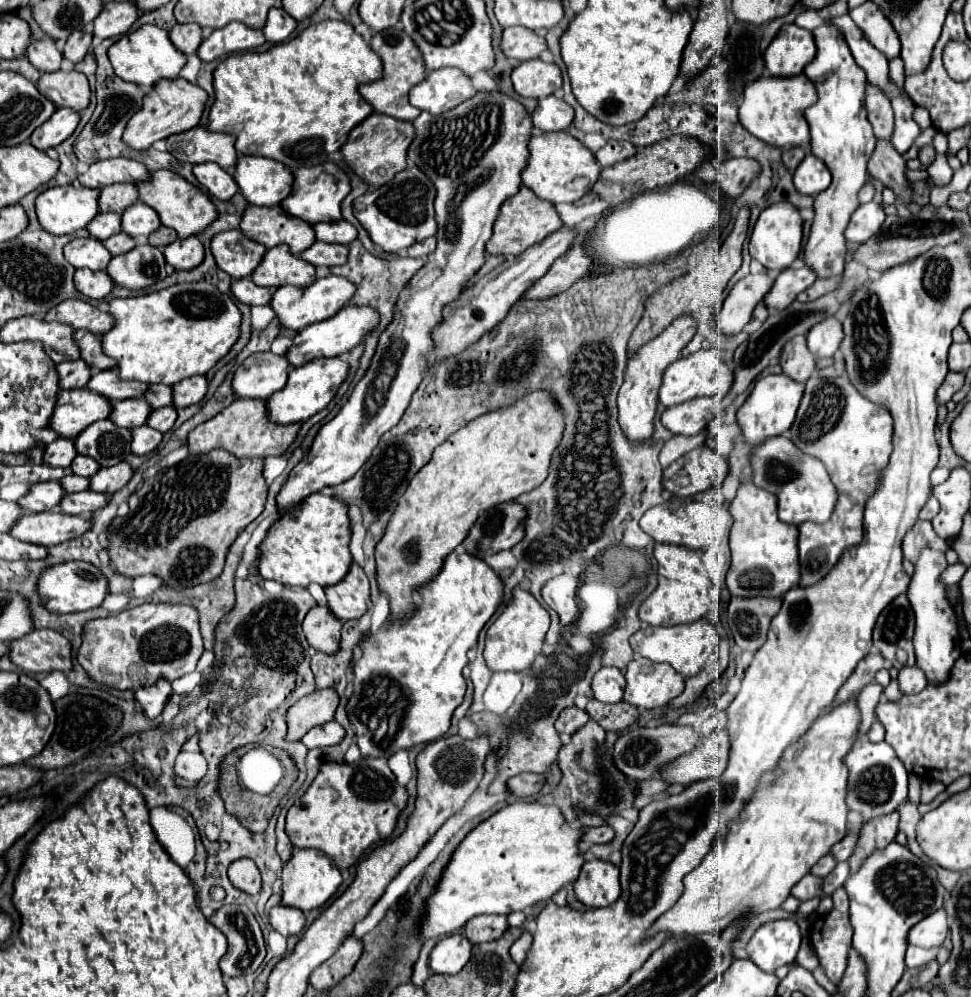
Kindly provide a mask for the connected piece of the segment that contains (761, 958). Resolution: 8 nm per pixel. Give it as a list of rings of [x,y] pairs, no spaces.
[[[779,919],[761,925],[747,943],[753,963],[765,973],[791,963],[799,951],[801,933],[795,919]]]

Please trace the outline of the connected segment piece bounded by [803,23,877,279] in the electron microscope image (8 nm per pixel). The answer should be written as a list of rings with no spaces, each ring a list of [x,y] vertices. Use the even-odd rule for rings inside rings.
[[[821,25],[813,31],[817,55],[805,67],[805,75],[817,89],[817,103],[805,109],[805,119],[811,127],[811,151],[829,167],[833,183],[829,189],[815,197],[815,221],[811,227],[809,241],[805,245],[805,263],[815,269],[817,277],[827,279],[843,273],[845,267],[845,237],[843,231],[849,223],[851,213],[857,209],[857,193],[867,181],[867,159],[875,147],[875,135],[867,121],[863,105],[865,93],[865,71],[853,61],[845,39],[833,25]]]

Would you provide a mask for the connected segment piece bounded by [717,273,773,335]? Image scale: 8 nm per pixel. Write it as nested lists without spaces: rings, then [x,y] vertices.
[[[765,273],[747,275],[741,281],[737,281],[725,299],[725,305],[721,307],[721,311],[717,311],[719,331],[723,335],[741,333],[743,327],[751,321],[755,305],[765,297],[771,285],[773,279],[769,279]]]

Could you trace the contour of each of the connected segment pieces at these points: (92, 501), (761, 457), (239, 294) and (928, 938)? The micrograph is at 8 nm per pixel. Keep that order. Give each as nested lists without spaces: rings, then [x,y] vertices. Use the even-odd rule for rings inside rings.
[[[81,491],[81,493],[67,493],[59,501],[59,509],[67,515],[89,515],[95,509],[103,507],[109,501],[107,495],[95,491]]]
[[[771,437],[769,441],[763,441],[761,447],[753,451],[751,465],[753,465],[753,483],[777,495],[779,519],[783,523],[801,525],[805,521],[813,521],[813,523],[829,521],[837,503],[837,489],[829,479],[825,465],[819,459],[801,453],[791,443],[791,439]]]
[[[251,277],[235,279],[231,283],[231,293],[245,305],[269,305],[275,287],[259,287],[253,283]]]
[[[937,909],[935,913],[921,919],[909,931],[909,943],[919,945],[919,947],[939,947],[939,945],[943,945],[947,933],[949,933],[947,913],[945,913],[945,909]]]

